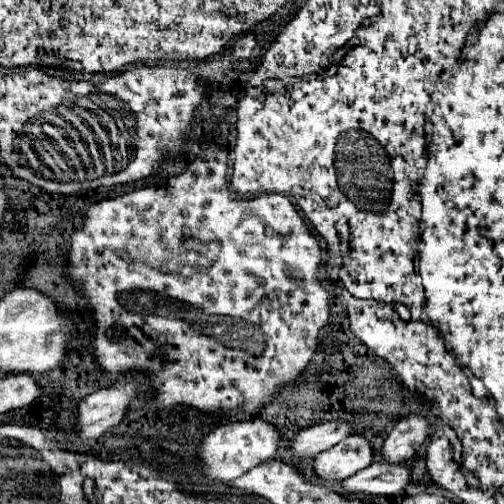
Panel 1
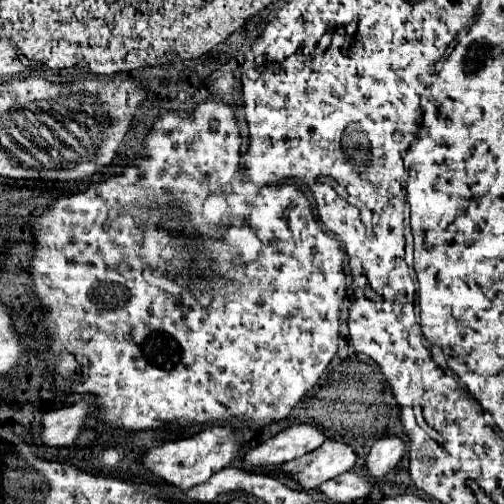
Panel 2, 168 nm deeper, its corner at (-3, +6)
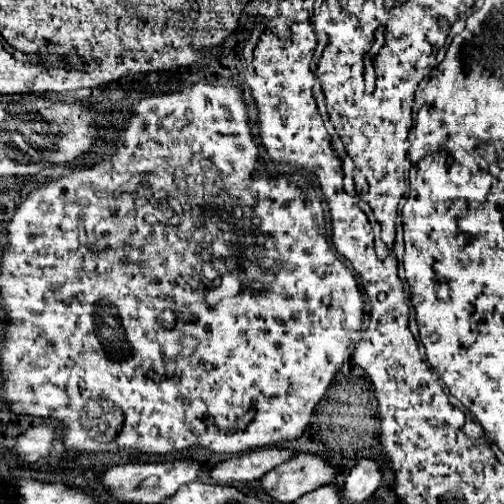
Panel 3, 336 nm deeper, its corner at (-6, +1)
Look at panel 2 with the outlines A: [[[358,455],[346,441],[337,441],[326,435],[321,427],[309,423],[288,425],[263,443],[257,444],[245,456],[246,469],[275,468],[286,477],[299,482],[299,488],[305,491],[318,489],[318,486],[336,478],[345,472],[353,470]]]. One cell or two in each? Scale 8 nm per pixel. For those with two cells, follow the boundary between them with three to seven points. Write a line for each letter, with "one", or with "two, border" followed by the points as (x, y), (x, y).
A: two, border (327, 436), (320, 445), (308, 453), (285, 461), (277, 468)

